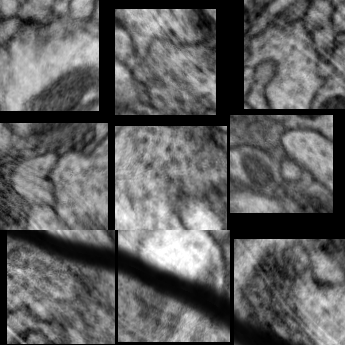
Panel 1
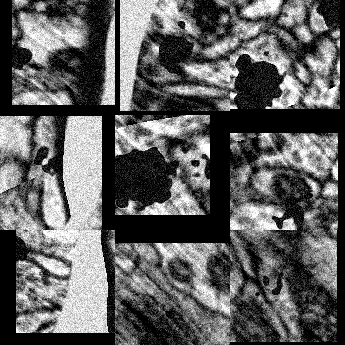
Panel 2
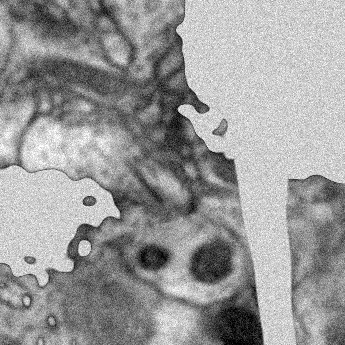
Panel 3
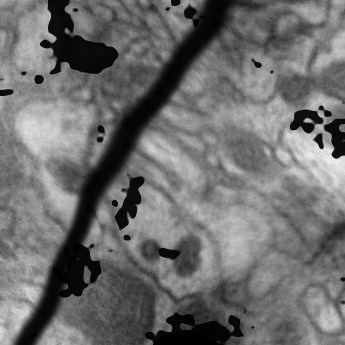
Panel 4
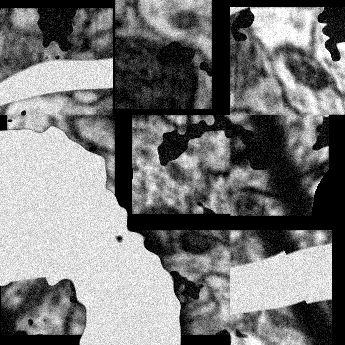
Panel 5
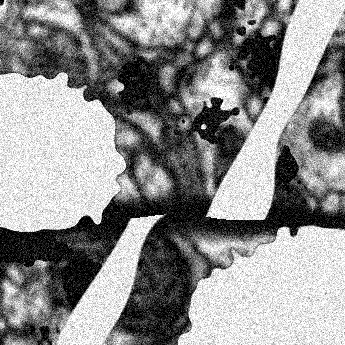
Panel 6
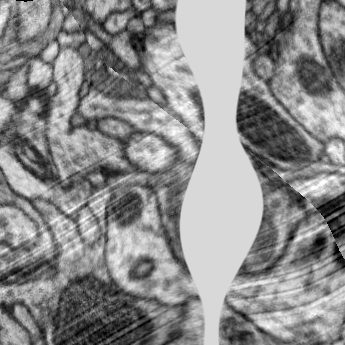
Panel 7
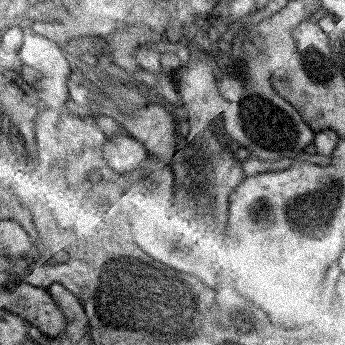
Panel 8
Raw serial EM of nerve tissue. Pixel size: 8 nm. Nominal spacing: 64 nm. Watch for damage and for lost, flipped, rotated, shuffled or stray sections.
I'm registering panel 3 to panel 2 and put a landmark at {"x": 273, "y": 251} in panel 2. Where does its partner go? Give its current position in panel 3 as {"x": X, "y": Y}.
{"x": 319, "y": 248}

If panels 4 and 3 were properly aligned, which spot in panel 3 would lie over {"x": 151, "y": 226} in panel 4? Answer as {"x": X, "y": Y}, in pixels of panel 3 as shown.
{"x": 157, "y": 232}

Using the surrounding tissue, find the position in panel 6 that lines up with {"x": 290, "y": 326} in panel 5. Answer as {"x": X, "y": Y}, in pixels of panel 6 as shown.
{"x": 121, "y": 117}

